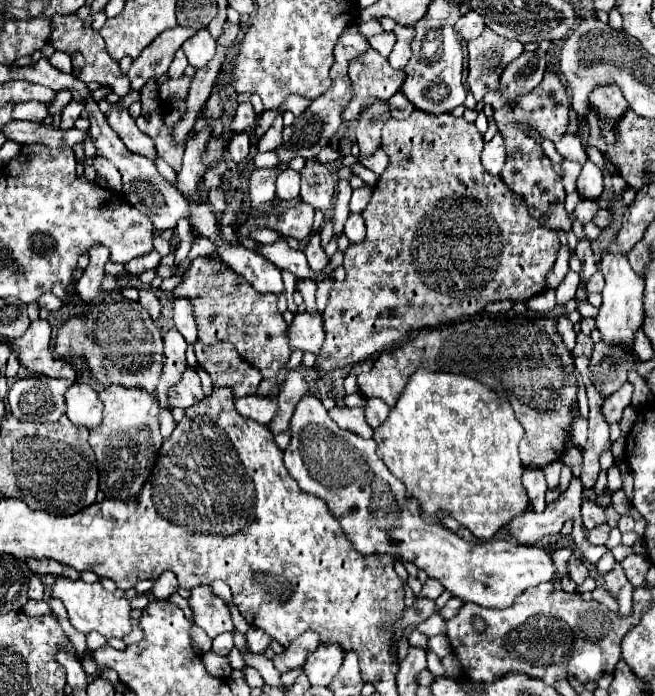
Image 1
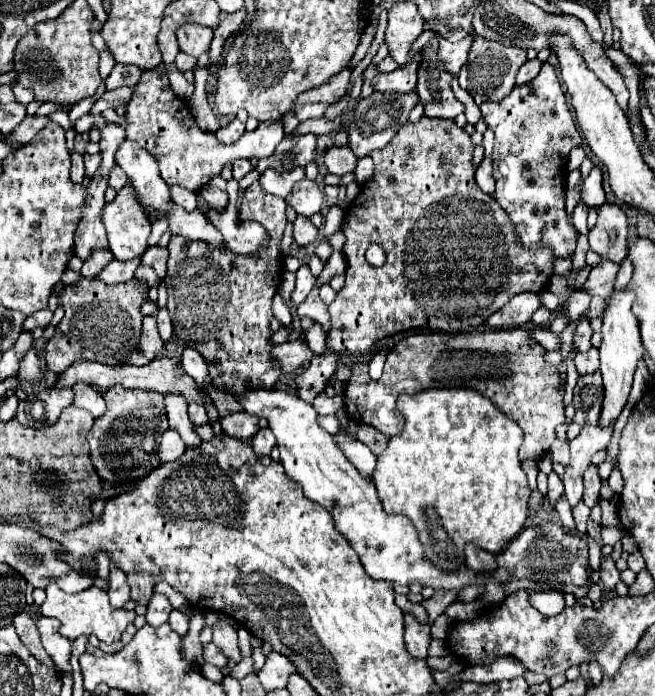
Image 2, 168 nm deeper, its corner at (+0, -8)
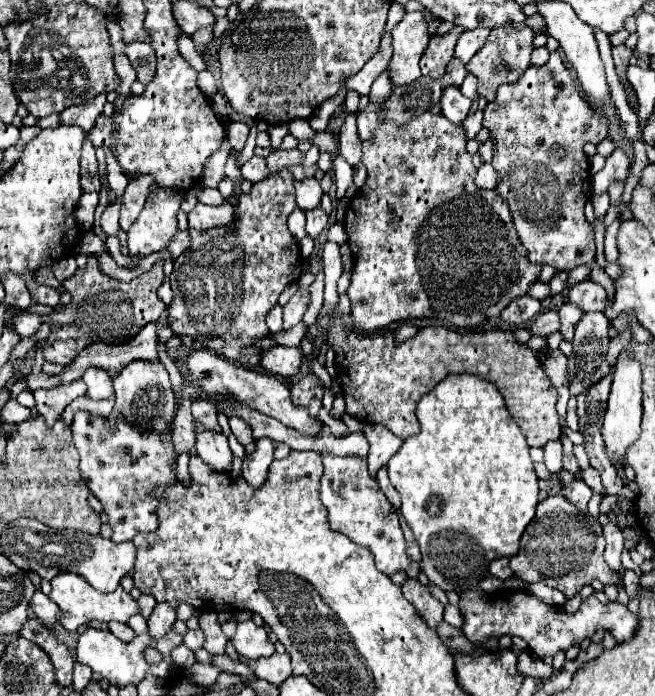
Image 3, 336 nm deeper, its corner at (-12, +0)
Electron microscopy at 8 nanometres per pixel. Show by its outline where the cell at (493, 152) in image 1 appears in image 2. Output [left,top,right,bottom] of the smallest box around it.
[474,158,494,194]

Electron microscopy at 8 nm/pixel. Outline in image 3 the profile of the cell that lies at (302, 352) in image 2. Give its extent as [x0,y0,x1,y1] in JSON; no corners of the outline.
[264,346,304,376]

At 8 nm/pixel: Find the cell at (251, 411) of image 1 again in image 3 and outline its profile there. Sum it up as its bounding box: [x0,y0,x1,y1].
[230,416,252,446]

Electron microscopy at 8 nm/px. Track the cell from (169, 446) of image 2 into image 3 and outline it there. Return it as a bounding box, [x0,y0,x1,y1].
[176,452,190,485]

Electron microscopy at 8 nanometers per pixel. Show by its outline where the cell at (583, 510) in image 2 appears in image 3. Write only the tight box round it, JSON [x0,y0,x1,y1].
[562,480,592,514]

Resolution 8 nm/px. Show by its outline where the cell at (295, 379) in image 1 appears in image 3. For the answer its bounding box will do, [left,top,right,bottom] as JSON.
[242,438,276,488]

